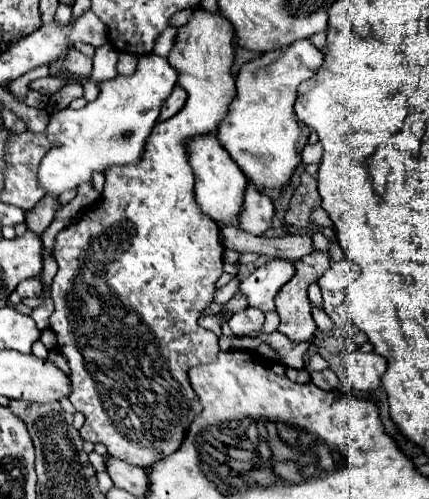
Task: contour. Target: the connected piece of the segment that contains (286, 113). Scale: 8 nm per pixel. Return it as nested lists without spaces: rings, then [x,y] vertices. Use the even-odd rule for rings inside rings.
[[[298,39],[292,45],[266,53],[240,67],[236,77],[236,97],[232,99],[224,121],[218,125],[218,139],[230,153],[242,173],[260,189],[284,187],[292,171],[300,165],[300,153],[308,143],[310,129],[296,117],[294,101],[298,85],[318,73],[324,55],[310,39]]]

